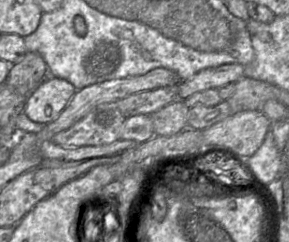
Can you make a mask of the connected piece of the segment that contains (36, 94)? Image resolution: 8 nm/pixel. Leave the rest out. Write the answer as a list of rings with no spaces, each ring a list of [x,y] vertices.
[[[47,75],[28,96],[23,113],[34,122],[48,124],[66,108],[75,92],[69,81]]]

